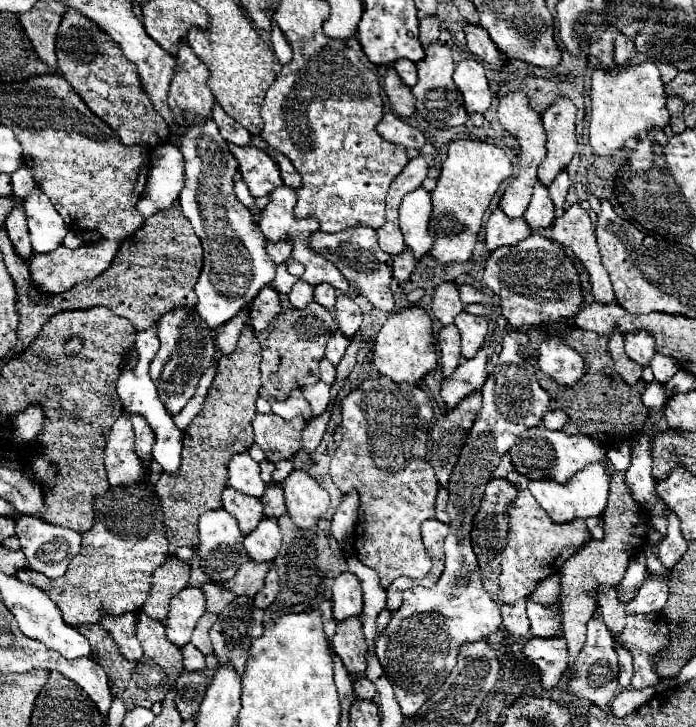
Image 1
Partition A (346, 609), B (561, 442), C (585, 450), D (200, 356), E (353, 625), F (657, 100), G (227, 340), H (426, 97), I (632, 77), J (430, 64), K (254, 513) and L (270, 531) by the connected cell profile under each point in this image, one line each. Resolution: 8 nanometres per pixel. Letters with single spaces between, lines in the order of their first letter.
A
B C
D
E
F I
G
H J
K
L

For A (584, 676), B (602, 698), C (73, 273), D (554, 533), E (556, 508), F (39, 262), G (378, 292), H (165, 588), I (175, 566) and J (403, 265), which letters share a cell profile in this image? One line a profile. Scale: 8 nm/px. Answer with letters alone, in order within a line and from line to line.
A B
C F
D
E
G
H I
J

